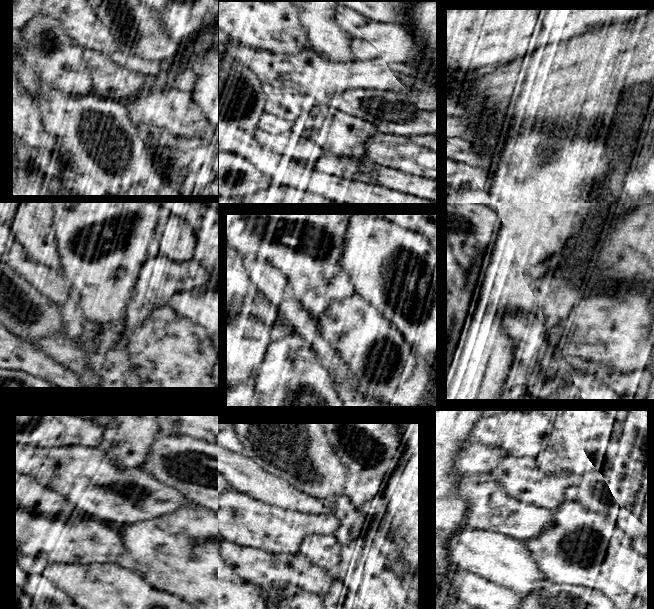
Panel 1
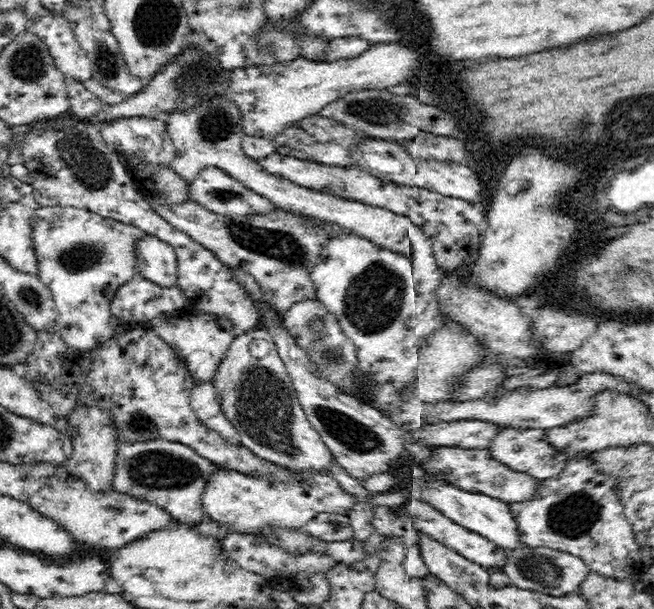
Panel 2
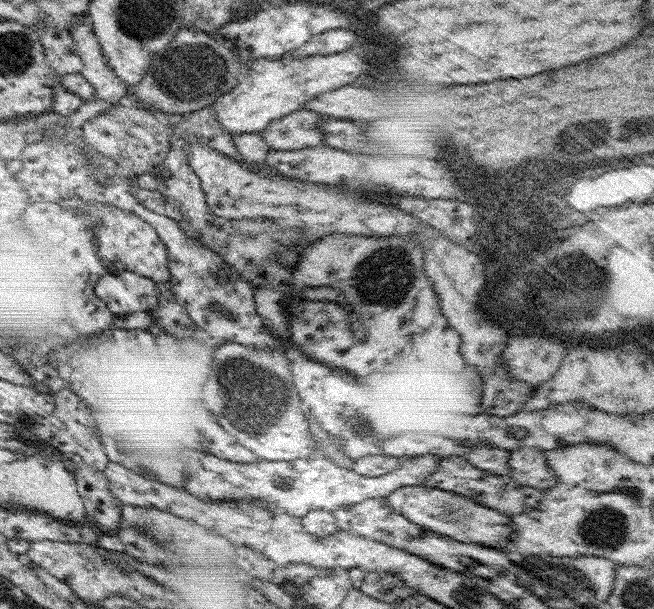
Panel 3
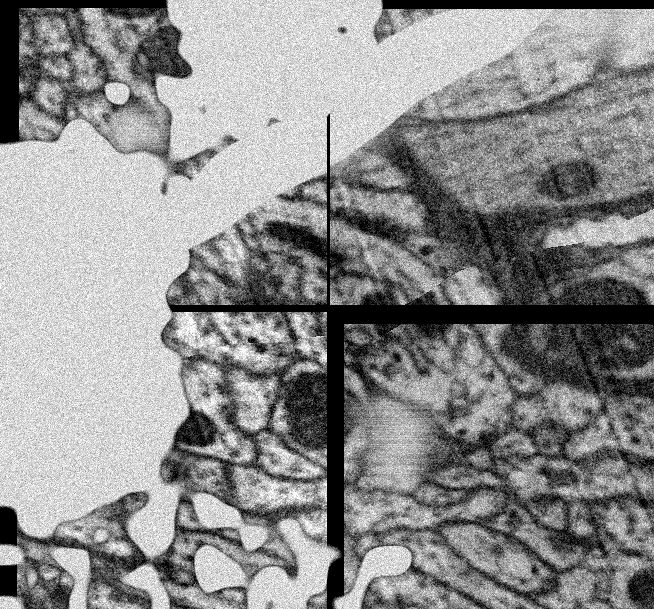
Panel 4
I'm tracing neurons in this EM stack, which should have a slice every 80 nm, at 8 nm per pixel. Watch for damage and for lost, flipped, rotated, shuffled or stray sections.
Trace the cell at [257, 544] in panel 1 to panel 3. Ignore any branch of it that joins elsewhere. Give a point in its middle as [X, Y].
[291, 488]

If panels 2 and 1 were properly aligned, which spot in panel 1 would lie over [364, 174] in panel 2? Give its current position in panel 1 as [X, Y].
[365, 158]

